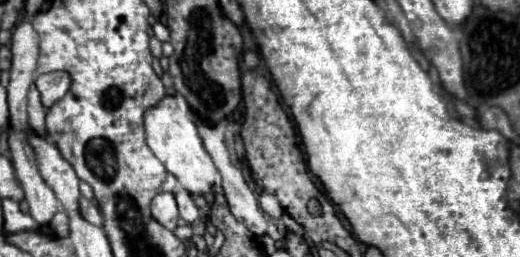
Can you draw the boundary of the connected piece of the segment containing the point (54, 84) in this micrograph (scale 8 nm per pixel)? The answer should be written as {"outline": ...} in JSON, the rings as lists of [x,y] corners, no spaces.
{"outline":[[[62,71],[38,75],[34,83],[36,83],[38,91],[40,91],[42,105],[44,105],[46,109],[52,107],[56,101],[60,101],[60,99],[68,93],[68,89],[70,89],[70,85],[72,85],[68,73],[62,73]]]}

